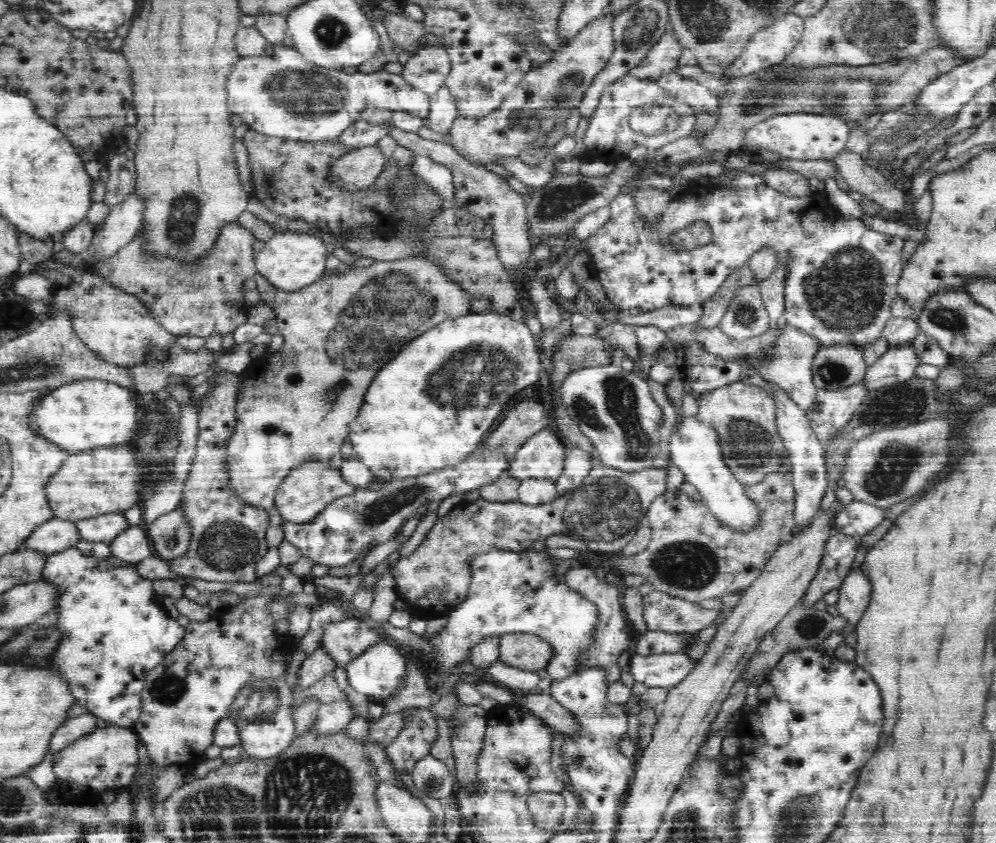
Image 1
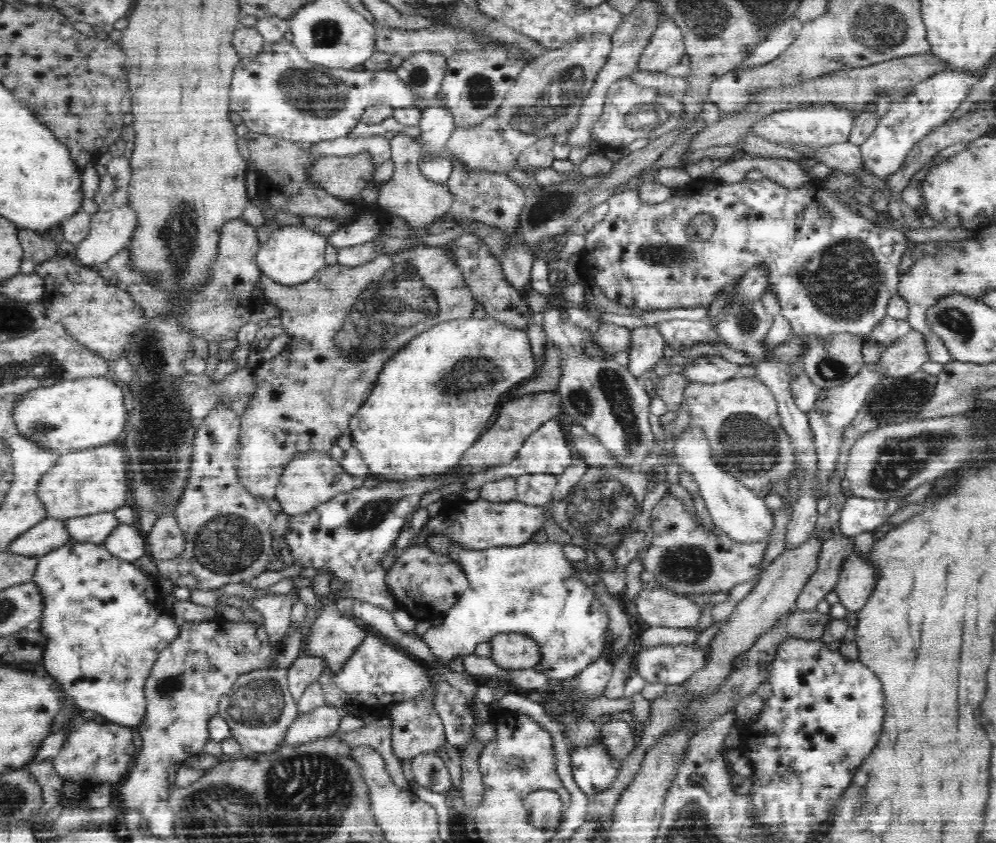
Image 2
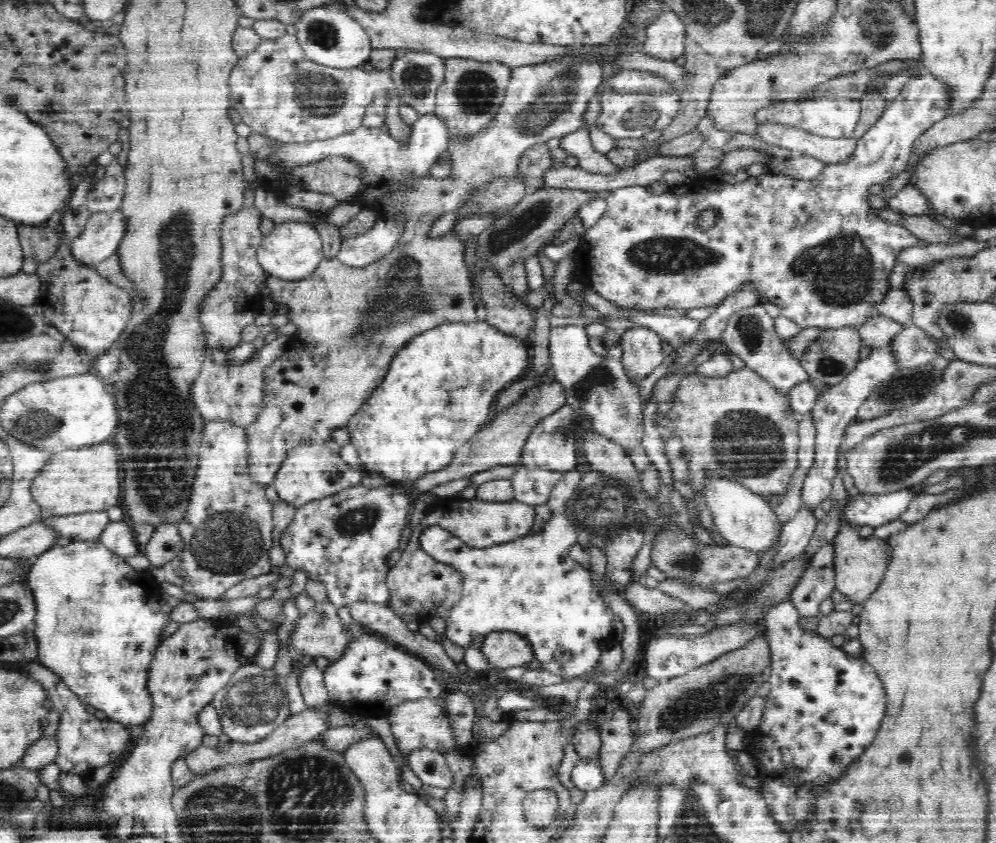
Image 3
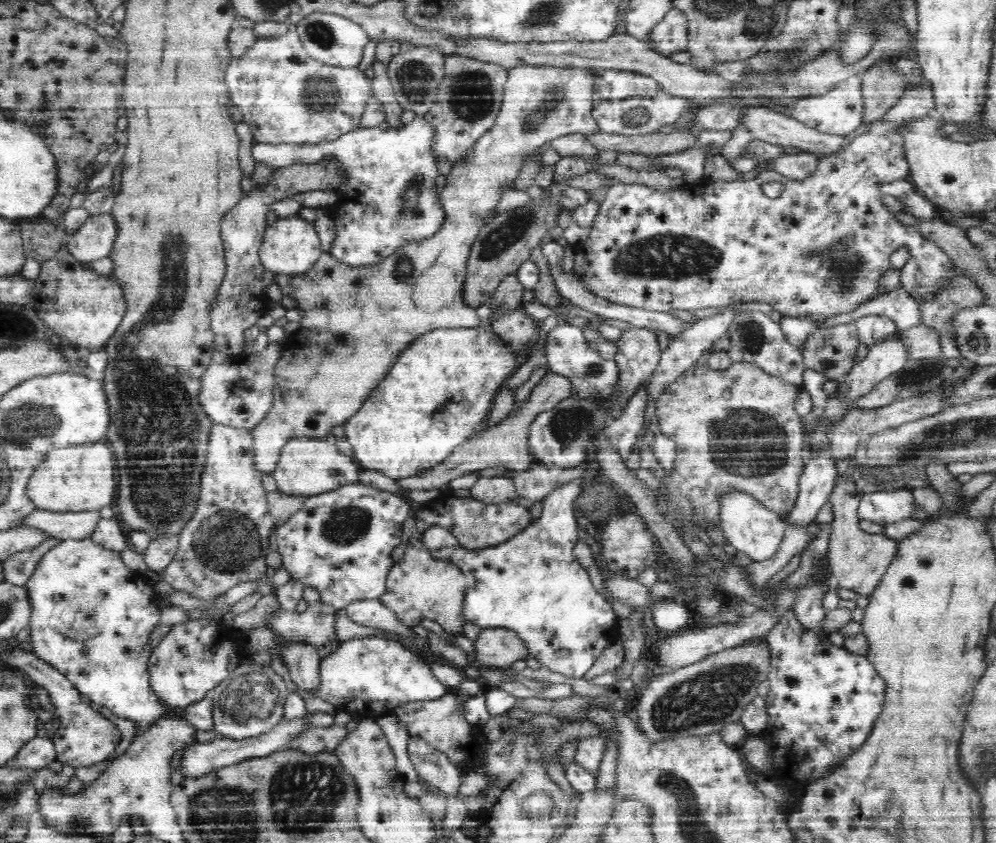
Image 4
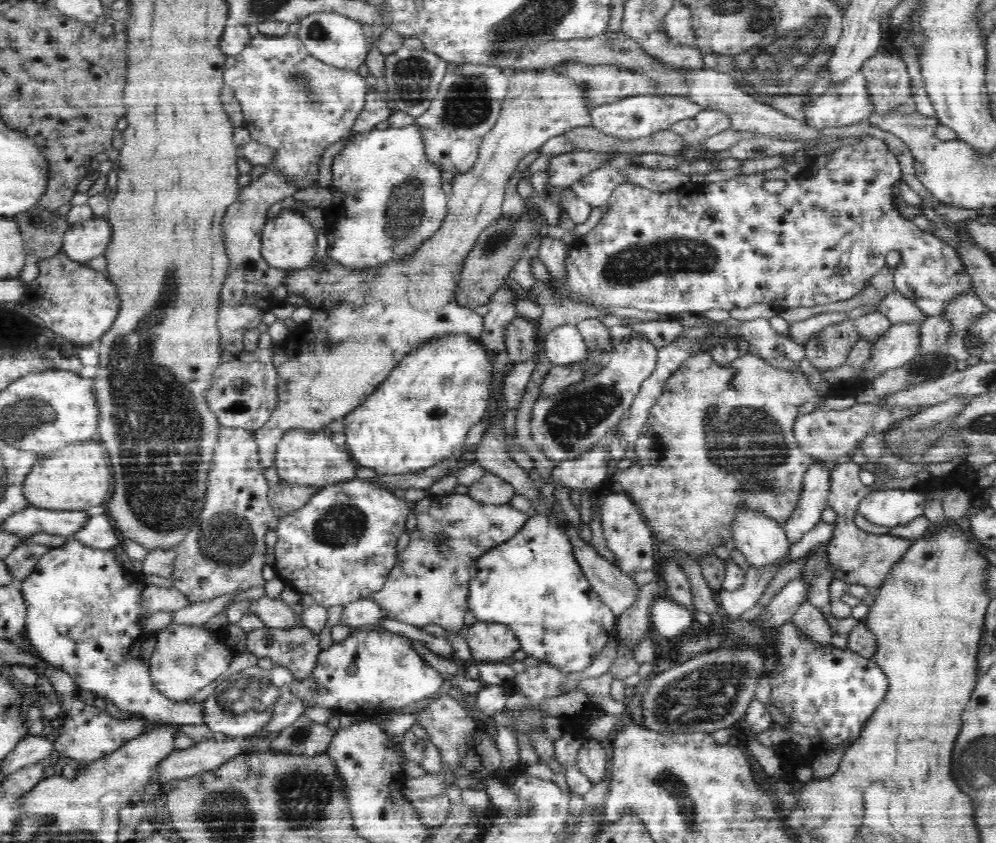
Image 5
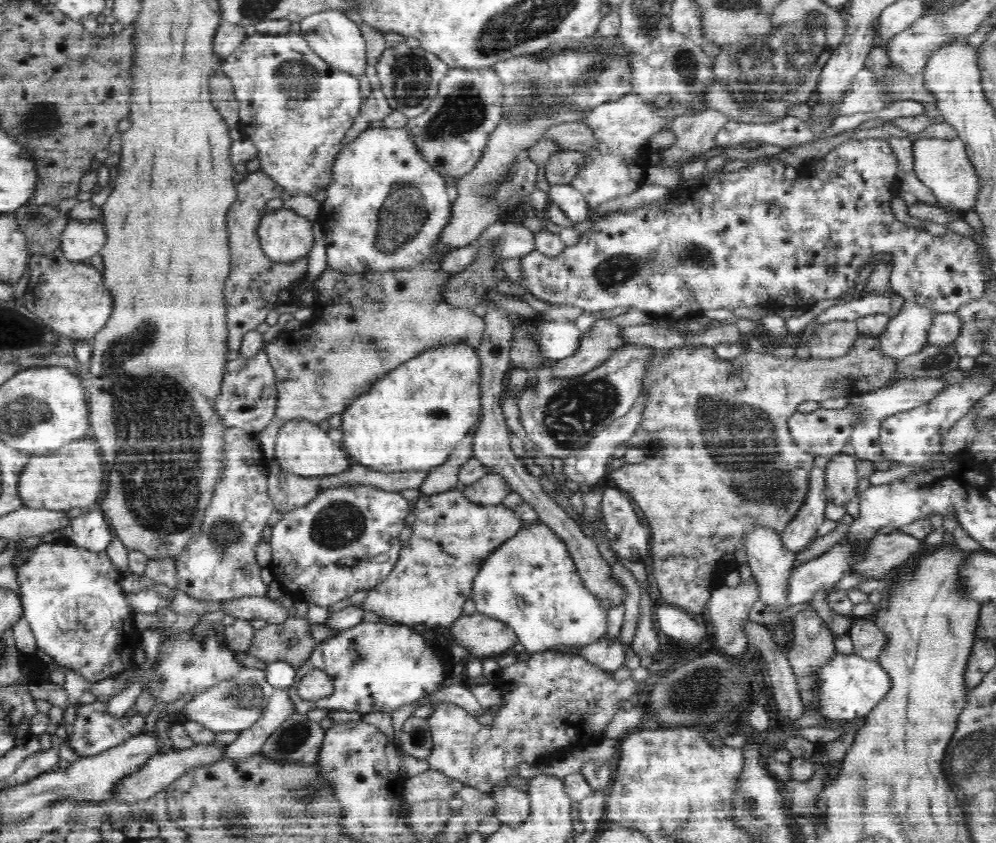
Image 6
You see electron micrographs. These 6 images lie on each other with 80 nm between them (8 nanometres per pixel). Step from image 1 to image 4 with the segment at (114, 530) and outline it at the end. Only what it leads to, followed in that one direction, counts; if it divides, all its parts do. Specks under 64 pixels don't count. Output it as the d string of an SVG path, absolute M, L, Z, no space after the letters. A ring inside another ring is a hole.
M34 511L25 516L19 528L38 529L55 541L88 540L100 522L98 511L50 512Z

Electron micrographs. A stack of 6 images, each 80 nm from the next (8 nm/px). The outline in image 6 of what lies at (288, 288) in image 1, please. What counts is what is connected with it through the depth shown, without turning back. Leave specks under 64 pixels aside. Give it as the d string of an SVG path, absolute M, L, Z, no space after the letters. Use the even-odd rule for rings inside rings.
M286 208L261 218L257 235L266 256L278 264L297 263L305 259L314 246L313 223Z

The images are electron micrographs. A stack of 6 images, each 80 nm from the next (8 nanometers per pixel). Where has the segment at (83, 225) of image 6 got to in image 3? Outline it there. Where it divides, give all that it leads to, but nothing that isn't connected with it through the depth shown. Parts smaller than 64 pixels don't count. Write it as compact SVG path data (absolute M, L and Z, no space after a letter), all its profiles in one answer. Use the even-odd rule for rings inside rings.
M121 208L91 213L83 233L72 240L74 259L94 266L116 254L129 231L128 215Z

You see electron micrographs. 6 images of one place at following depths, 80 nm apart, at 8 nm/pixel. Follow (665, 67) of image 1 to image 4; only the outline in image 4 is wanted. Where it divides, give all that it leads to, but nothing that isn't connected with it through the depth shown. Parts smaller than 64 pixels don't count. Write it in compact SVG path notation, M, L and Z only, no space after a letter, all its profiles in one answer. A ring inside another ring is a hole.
M673 8L653 27L648 39L651 40L649 48L665 58L674 56L674 52L684 52L689 44L687 17Z

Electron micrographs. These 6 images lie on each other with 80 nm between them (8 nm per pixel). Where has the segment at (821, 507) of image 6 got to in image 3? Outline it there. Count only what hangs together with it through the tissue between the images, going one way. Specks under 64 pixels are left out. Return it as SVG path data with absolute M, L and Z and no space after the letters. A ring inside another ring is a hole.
M888 347L873 349L869 357L862 359L840 384L828 387L820 394L816 404L808 413L814 420L816 436L814 465L804 481L802 491L802 502L806 505L815 508L830 495L832 480L836 477L837 469L842 462L840 452L847 428L854 422L859 408L870 396L872 389L883 380L890 378L896 371L896 363L894 363Z

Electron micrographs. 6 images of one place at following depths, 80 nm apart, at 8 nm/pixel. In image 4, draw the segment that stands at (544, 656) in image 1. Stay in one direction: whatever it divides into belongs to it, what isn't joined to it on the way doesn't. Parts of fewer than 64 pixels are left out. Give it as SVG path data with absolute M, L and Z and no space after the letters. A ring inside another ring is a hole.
M487 628L474 640L476 658L471 664L478 668L506 669L514 660L530 658L524 641L507 628Z

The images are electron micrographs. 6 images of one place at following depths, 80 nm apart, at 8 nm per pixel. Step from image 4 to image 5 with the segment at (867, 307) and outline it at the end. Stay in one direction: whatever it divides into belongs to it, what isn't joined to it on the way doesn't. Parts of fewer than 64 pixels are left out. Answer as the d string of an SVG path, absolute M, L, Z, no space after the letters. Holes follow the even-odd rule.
M896 290L890 292L879 301L877 311L887 316L892 321L892 324L908 321L922 322L927 317L912 300Z

